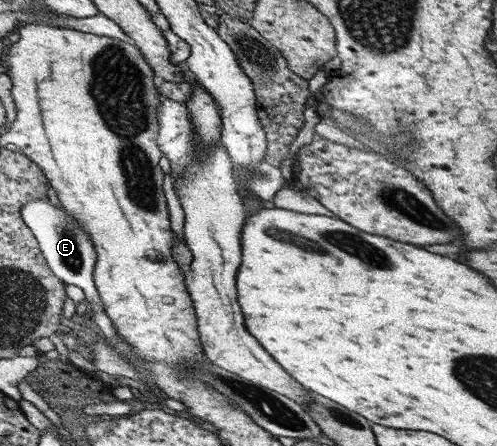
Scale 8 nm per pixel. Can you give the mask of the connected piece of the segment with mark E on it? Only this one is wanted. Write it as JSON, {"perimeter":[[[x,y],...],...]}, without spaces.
{"perimeter":[[[31,199],[27,201],[19,208],[19,214],[23,224],[31,231],[31,235],[38,242],[41,255],[53,275],[65,284],[76,285],[79,289],[82,289],[85,300],[91,304],[91,309],[93,309],[93,321],[102,331],[107,343],[113,346],[122,356],[133,357],[133,354],[131,354],[133,353],[133,348],[115,334],[115,328],[113,328],[107,314],[103,312],[103,305],[95,290],[95,284],[93,284],[95,248],[93,248],[93,242],[91,242],[88,233],[78,225],[78,221],[73,216],[69,216],[63,210],[63,206],[59,207],[57,205],[55,207],[48,199]]]}

